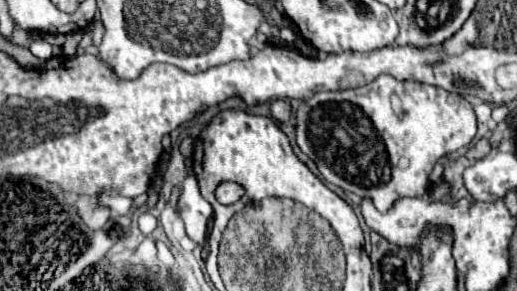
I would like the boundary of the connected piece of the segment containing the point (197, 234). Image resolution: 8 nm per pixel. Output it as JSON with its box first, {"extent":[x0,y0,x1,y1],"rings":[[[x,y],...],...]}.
{"extent":[177,174,213,244],"rings":[[[189,174],[183,180],[177,208],[179,208],[179,216],[185,224],[187,236],[191,240],[195,240],[197,244],[203,244],[205,236],[207,236],[207,222],[213,216],[213,208],[201,196],[199,186],[197,186],[197,178],[193,174]]]}

